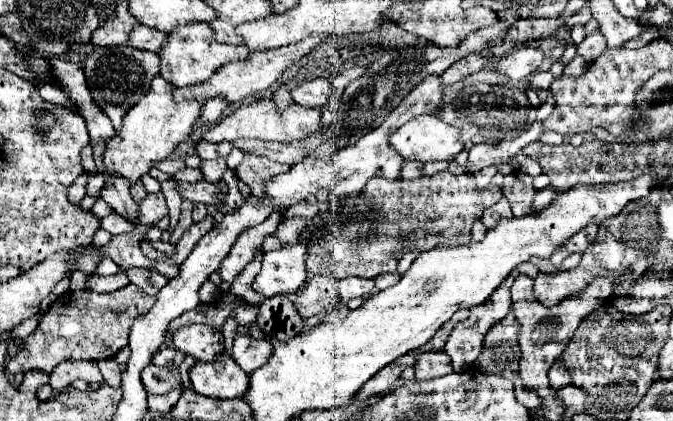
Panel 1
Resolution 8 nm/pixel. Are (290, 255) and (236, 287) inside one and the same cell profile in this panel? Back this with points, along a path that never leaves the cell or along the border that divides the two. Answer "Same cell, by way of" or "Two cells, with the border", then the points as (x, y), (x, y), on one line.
Two cells, with the border (263, 253), (262, 268), (257, 274), (256, 279), (253, 280), (252, 289), (266, 298)

